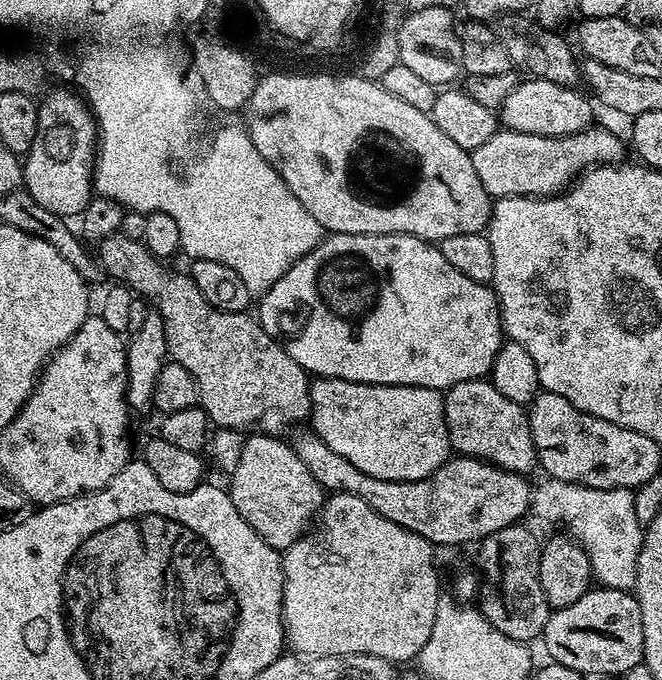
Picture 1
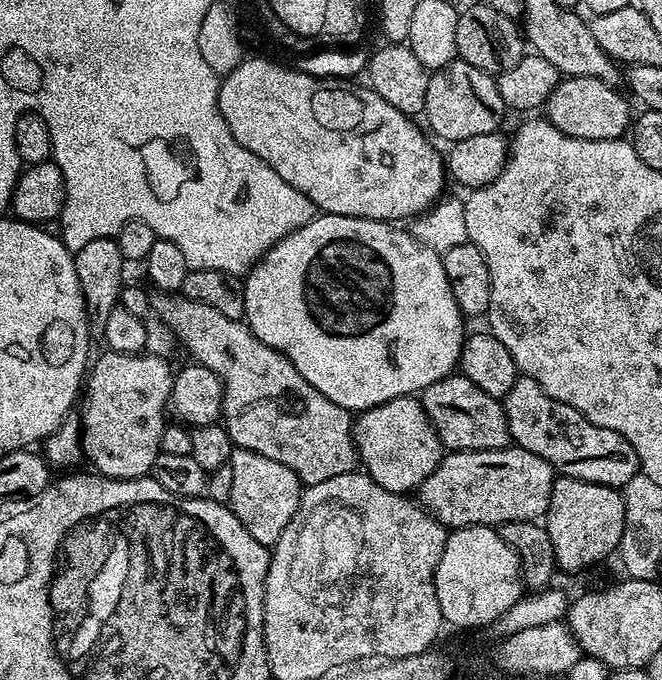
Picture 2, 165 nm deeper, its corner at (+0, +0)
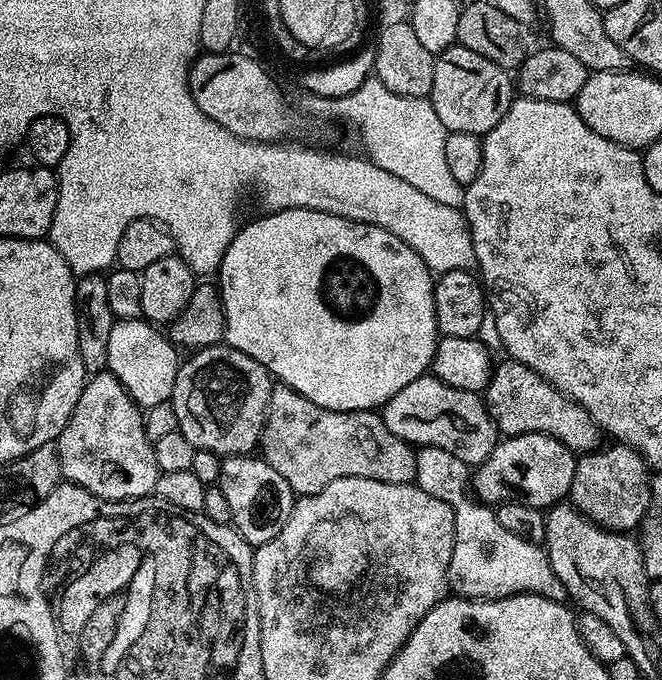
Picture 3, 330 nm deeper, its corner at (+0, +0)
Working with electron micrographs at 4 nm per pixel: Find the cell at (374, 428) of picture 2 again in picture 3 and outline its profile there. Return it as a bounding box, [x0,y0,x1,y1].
[419,448,569,601]

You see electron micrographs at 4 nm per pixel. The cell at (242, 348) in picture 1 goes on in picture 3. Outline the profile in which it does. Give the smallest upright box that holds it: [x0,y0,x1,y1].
[267,386,417,497]

